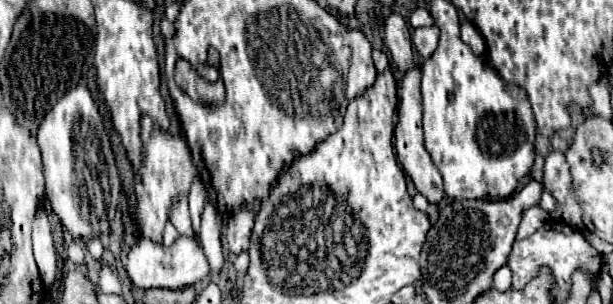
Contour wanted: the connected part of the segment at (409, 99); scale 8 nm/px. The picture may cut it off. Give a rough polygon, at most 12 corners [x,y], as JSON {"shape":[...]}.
{"shape":[[419,68],[399,90],[395,154],[431,204],[443,180],[423,146]]}

